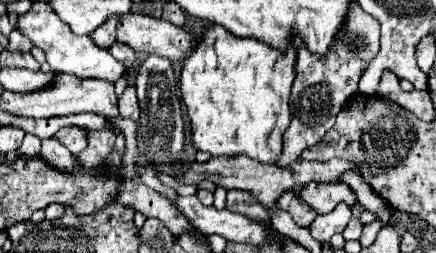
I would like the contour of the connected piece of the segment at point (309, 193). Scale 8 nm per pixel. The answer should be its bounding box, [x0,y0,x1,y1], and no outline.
[300,184,358,214]

